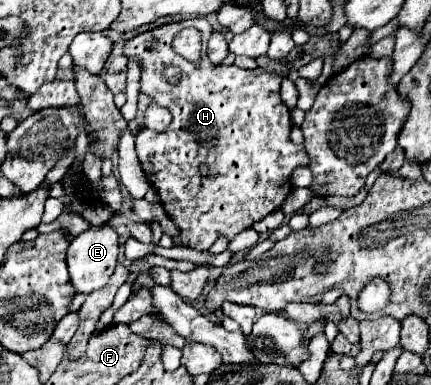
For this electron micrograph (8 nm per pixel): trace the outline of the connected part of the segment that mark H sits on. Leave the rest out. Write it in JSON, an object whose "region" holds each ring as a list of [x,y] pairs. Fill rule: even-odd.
{"region":[[[192,18],[148,30],[124,44],[124,54],[142,64],[140,90],[146,92],[152,98],[152,102],[168,108],[172,114],[172,122],[164,132],[140,130],[136,134],[136,152],[142,170],[152,188],[156,190],[166,214],[178,228],[178,234],[172,238],[174,244],[188,246],[194,250],[208,250],[220,236],[232,240],[236,234],[250,228],[254,222],[278,210],[290,194],[290,190],[294,188],[290,182],[294,168],[310,166],[306,148],[296,146],[290,140],[292,118],[290,110],[282,104],[280,98],[282,76],[276,72],[266,72],[264,68],[242,70],[238,66],[212,64],[206,56],[206,44],[210,34],[212,24],[206,18]],[[186,26],[194,26],[202,32],[200,66],[194,66],[192,62],[188,62],[172,50],[172,38]],[[166,66],[178,66],[182,70],[182,80],[178,84],[168,84],[164,80],[162,70]],[[200,166],[206,166],[208,172],[202,174]]]}

